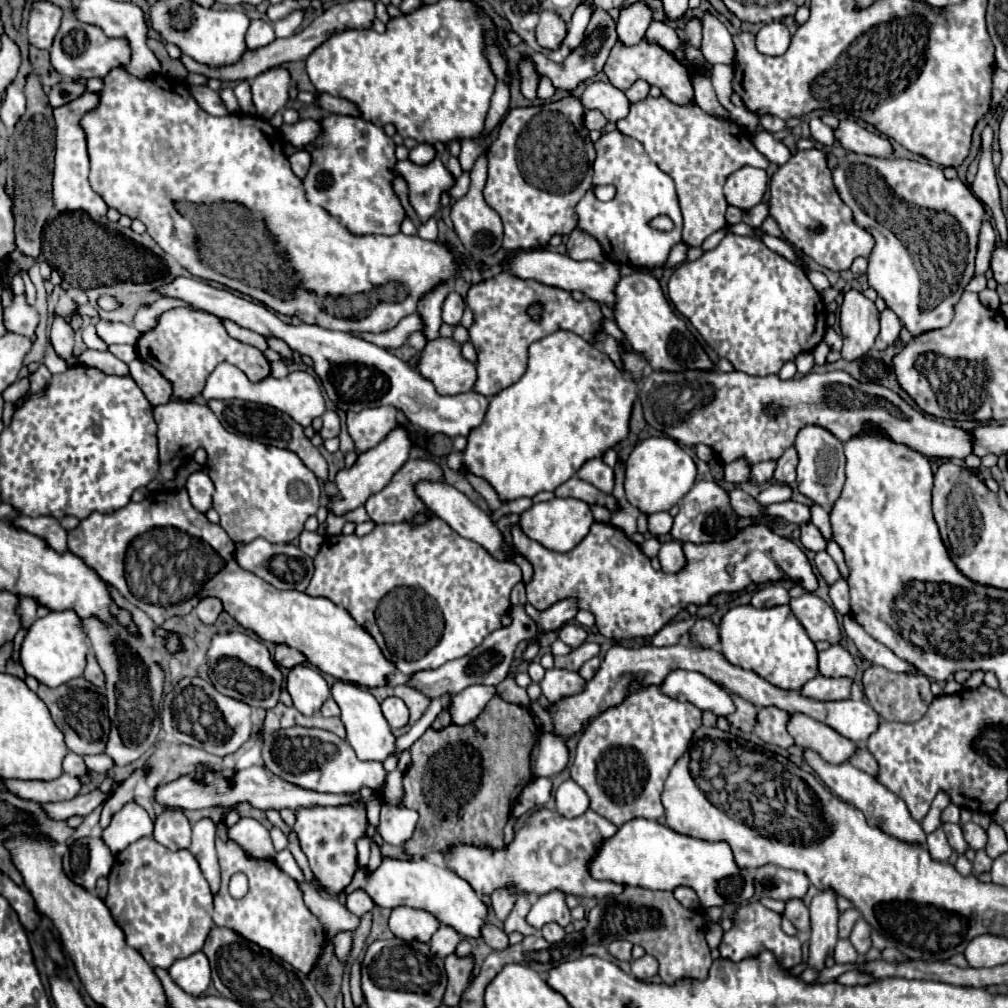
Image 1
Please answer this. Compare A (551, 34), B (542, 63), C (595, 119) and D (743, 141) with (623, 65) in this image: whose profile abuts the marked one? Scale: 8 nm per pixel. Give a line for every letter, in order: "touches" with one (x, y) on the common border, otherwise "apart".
A: apart
B: touches (608, 54)
C: apart
D: touches (674, 103)

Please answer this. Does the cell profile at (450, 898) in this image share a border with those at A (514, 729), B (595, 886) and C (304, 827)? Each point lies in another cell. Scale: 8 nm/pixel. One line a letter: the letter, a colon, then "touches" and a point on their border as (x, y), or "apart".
A: touches (416, 856)
B: touches (463, 878)
C: touches (352, 878)

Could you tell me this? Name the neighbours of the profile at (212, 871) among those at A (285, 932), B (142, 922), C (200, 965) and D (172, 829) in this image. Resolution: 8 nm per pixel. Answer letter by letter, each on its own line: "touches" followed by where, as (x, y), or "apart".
A: touches (219, 878)
B: touches (201, 871)
C: apart
D: touches (191, 837)

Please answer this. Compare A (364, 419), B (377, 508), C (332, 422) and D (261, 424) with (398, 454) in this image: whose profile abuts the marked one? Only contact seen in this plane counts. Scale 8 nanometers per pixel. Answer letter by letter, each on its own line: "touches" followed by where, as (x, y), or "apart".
A: touches (380, 442)
B: touches (387, 483)
C: apart
D: touches (335, 490)

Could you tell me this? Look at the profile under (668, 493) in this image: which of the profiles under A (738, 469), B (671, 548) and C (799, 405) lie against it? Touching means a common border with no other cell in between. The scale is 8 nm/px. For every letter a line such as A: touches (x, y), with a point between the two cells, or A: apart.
A: apart
B: apart
C: touches (677, 442)

